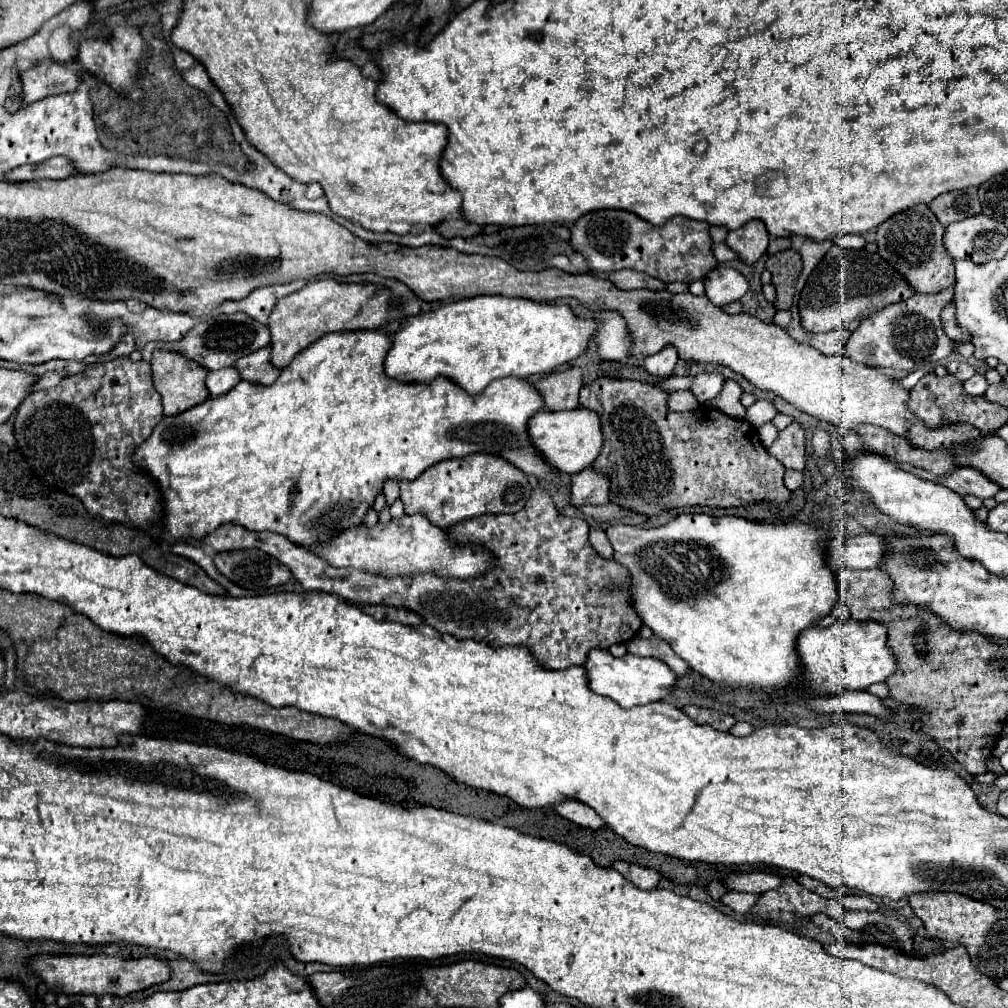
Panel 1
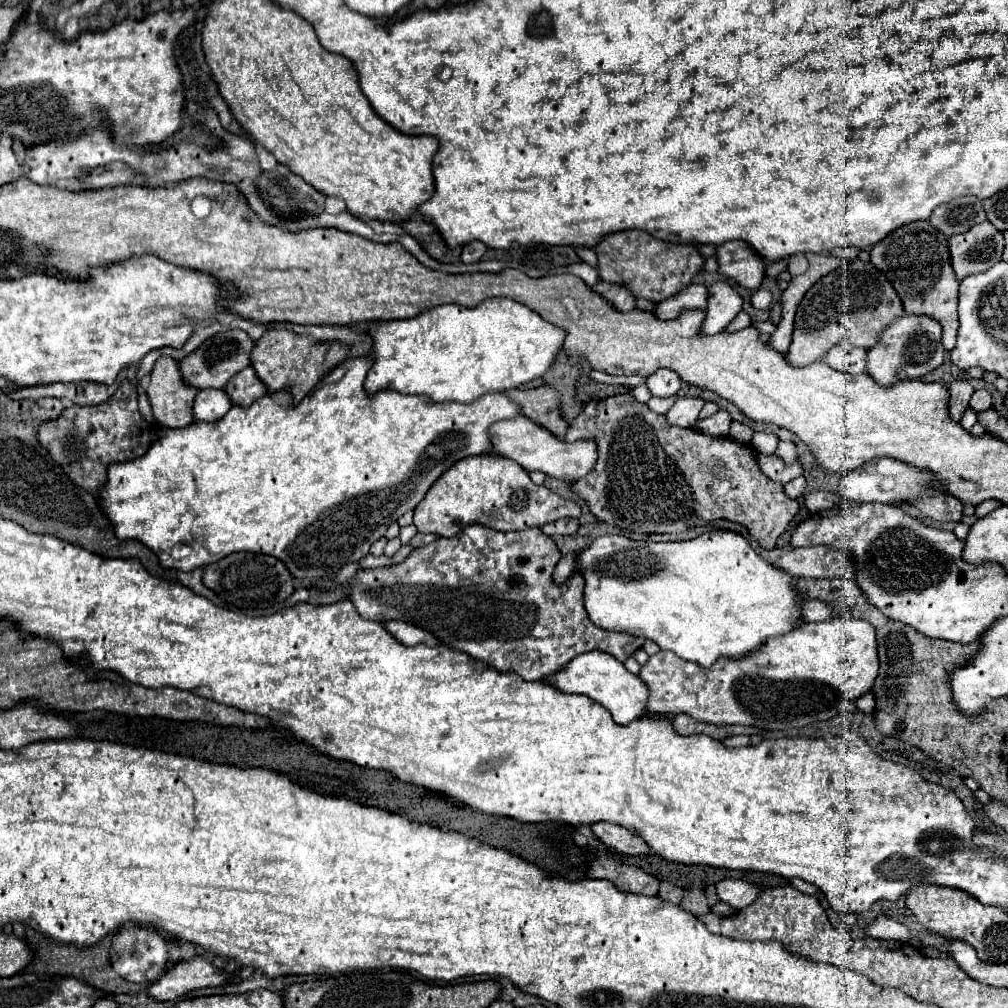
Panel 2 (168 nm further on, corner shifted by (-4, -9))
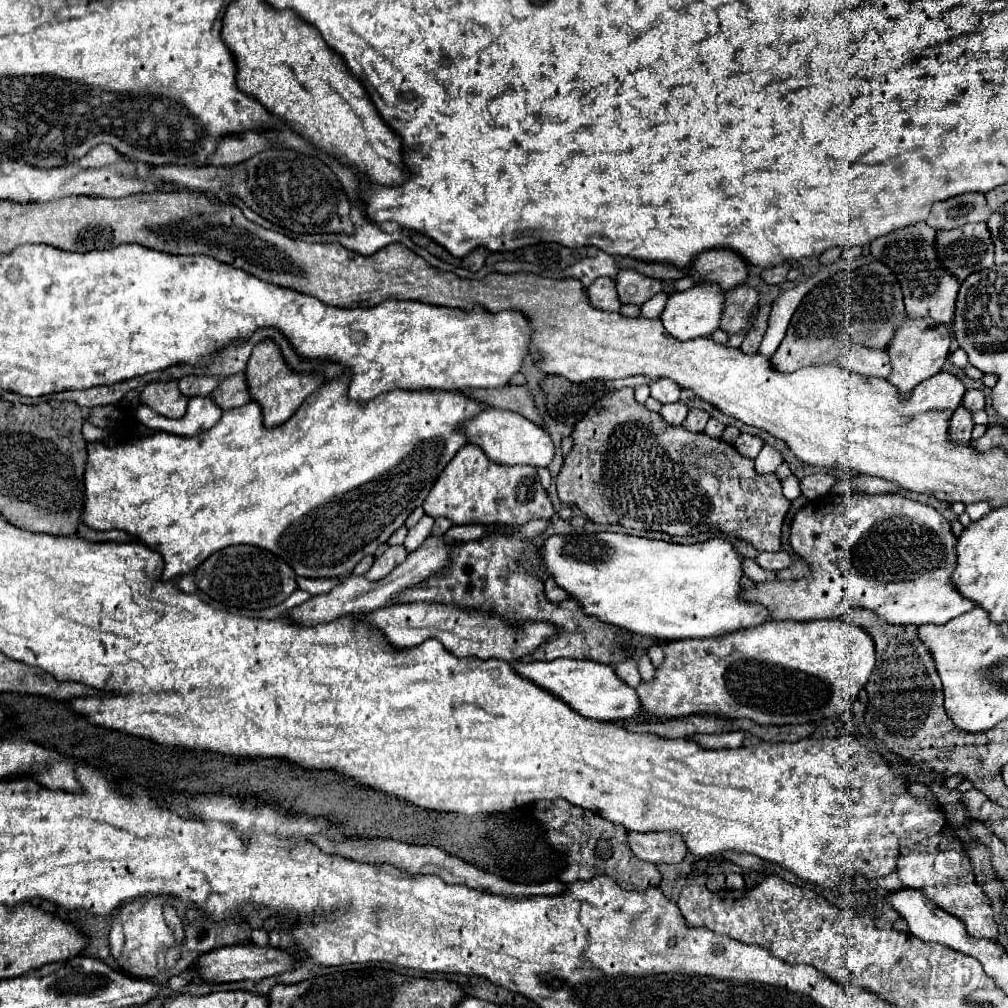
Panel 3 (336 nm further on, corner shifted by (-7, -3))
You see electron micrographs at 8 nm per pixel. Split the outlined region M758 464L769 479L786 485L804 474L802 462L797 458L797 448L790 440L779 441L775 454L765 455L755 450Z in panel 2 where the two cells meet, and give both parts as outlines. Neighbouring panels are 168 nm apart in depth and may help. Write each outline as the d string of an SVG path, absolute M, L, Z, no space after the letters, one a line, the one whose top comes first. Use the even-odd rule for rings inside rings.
M790 440L779 441L775 455L781 457L783 461L786 461L786 463L793 463L794 460L797 458L796 455L798 455L796 444L794 444Z
M755 450L758 458L758 464L762 472L768 476L769 479L777 481L781 485L786 485L804 474L804 467L800 459L796 458L793 463L786 463L778 455L765 455Z

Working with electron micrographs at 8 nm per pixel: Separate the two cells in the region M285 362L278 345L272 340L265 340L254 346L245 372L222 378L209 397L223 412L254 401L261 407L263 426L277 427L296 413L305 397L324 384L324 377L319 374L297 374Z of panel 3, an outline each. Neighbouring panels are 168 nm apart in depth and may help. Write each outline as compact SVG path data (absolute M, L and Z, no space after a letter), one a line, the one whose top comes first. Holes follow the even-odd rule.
M272 340L255 345L245 369L245 377L251 401L259 404L263 414L263 426L277 427L288 421L311 393L324 384L319 374L297 374L283 359L280 348Z
M245 372L222 378L209 397L223 412L251 402Z

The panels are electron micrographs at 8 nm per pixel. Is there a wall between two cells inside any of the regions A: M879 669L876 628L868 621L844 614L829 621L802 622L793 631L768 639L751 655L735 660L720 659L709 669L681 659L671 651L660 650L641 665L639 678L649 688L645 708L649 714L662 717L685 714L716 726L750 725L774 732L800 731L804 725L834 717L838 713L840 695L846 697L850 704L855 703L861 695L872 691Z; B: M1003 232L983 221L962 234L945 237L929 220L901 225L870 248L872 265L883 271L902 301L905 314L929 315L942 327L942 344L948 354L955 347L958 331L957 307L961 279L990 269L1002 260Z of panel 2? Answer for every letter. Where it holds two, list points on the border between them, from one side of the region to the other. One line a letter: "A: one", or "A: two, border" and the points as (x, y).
A: one
B: two, border (947, 238), (950, 266), (955, 276), (960, 280)

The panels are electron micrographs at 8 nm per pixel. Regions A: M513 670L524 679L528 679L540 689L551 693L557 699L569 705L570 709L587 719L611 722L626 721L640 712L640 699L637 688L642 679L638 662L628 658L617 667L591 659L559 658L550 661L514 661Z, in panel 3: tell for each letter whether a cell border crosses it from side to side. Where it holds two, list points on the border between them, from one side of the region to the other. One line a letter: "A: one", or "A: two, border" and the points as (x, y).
A: two, border (614, 668), (616, 675), (635, 690)

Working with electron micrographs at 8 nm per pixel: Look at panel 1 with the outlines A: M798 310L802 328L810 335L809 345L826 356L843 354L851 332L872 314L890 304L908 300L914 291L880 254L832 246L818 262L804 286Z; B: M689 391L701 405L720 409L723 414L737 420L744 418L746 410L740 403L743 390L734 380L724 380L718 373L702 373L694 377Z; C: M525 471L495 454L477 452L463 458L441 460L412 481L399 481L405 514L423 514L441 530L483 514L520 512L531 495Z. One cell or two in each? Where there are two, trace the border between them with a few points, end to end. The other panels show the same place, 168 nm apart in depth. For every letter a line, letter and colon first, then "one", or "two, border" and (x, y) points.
A: two, border (850, 332), (846, 329), (834, 329), (813, 333), (810, 336)
B: two, border (725, 380), (717, 394), (705, 403)
C: one

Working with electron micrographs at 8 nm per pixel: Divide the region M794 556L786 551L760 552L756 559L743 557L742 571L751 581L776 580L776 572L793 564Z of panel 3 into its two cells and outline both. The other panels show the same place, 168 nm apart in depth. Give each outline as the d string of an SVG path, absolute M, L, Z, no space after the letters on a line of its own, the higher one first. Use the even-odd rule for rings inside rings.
M786 551L760 552L757 555L757 565L767 571L778 572L780 569L786 569L793 564L794 556Z
M743 557L742 571L744 575L754 582L772 581L777 579L776 572L761 569L760 565L757 565L756 559Z

